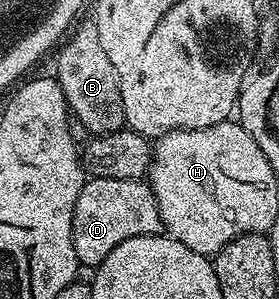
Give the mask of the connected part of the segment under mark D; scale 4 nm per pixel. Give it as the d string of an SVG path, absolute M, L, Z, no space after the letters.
M90 177L75 200L73 213L73 243L75 256L82 267L96 268L100 262L107 260L123 240L135 236L160 234L163 227L157 201L148 181L140 178L131 180L111 180L110 178Z

